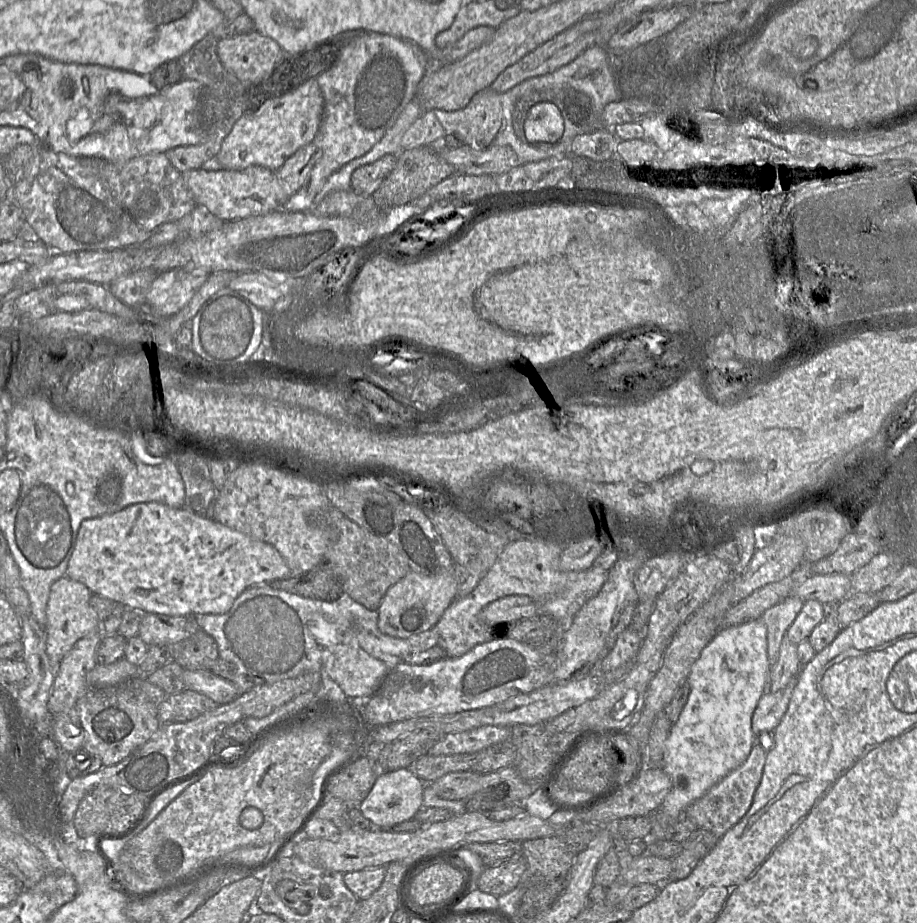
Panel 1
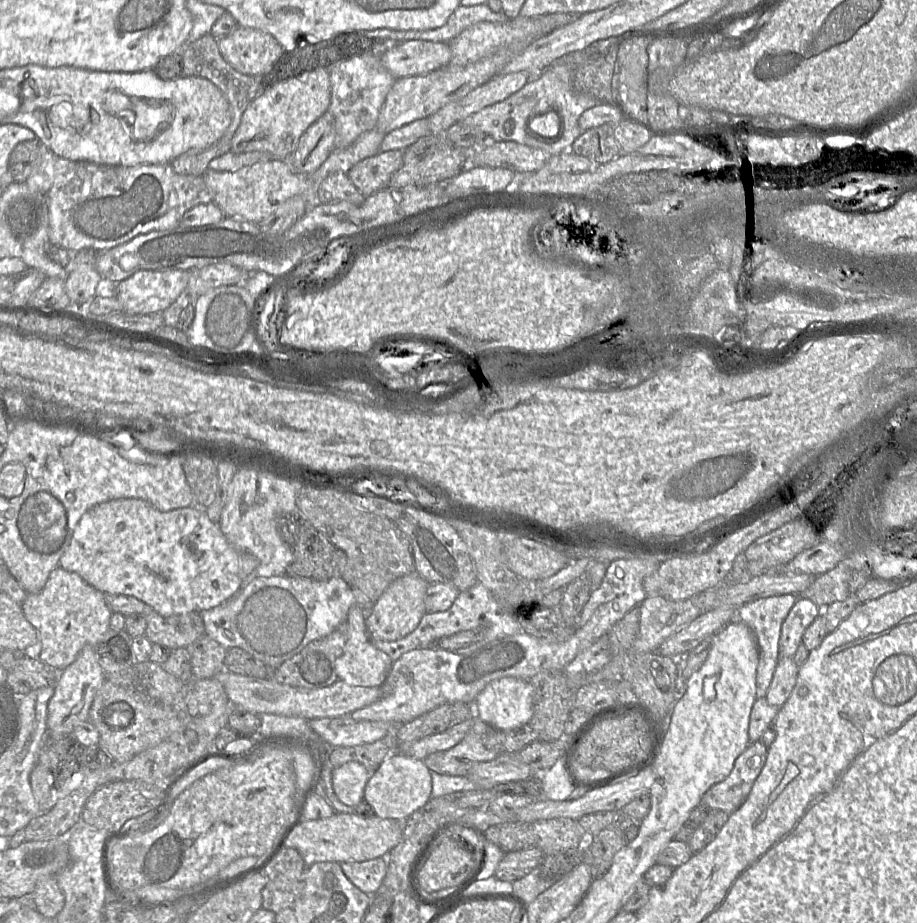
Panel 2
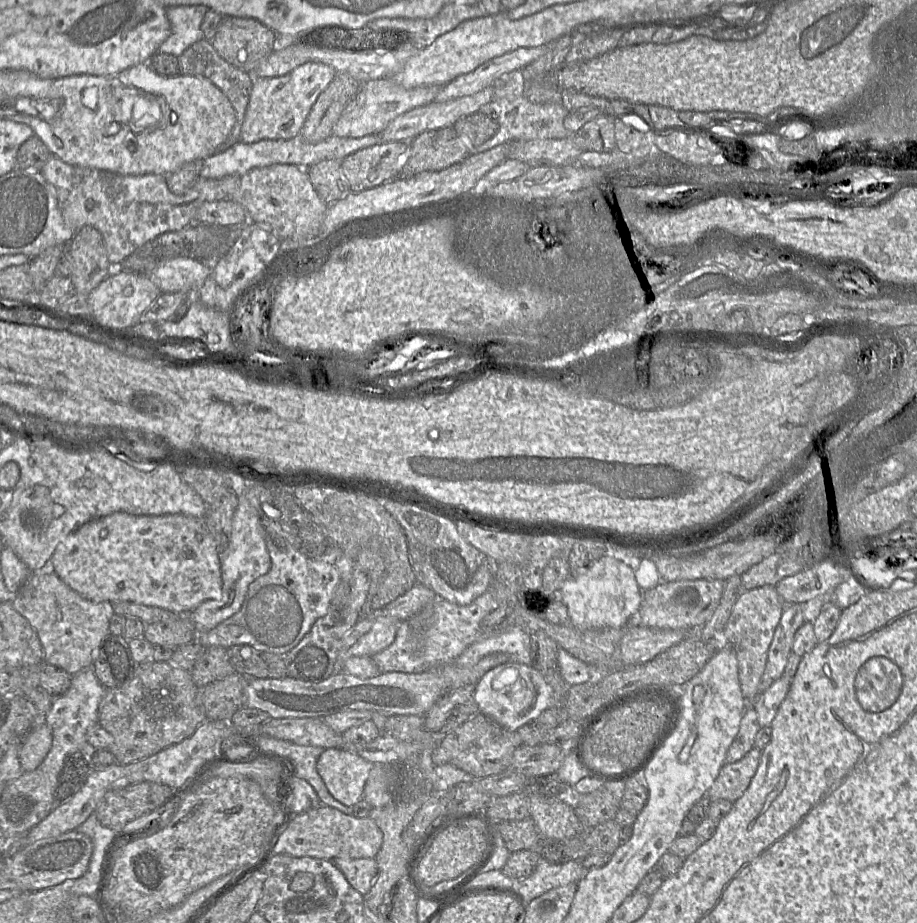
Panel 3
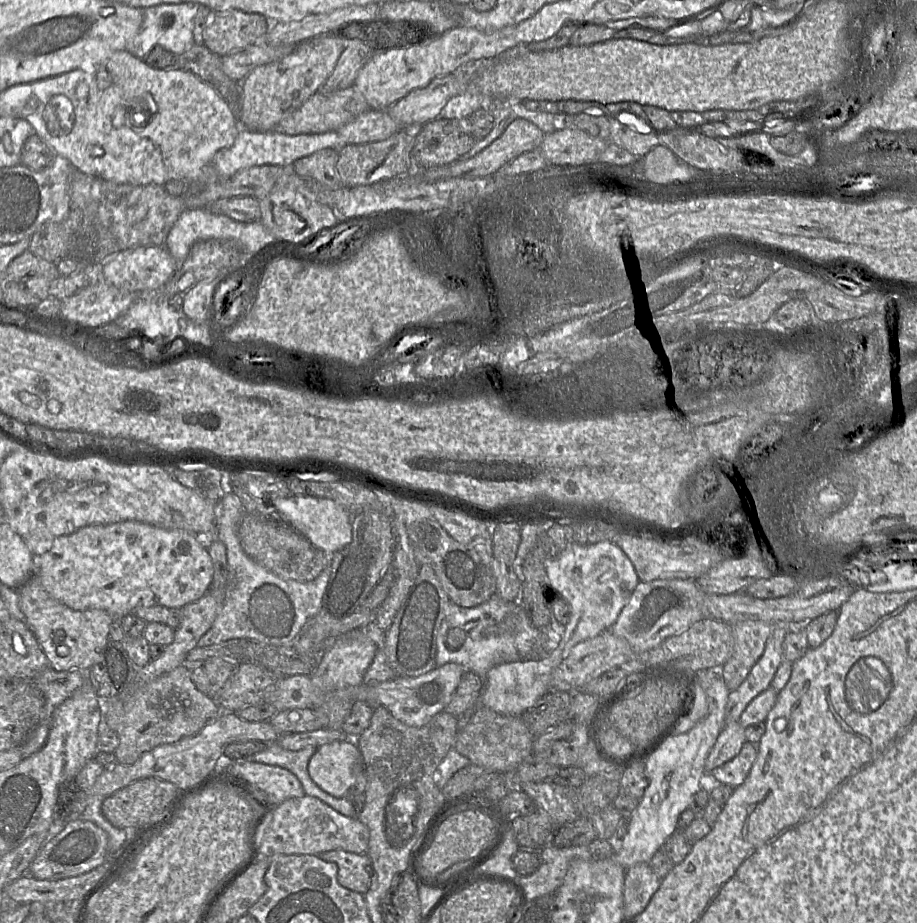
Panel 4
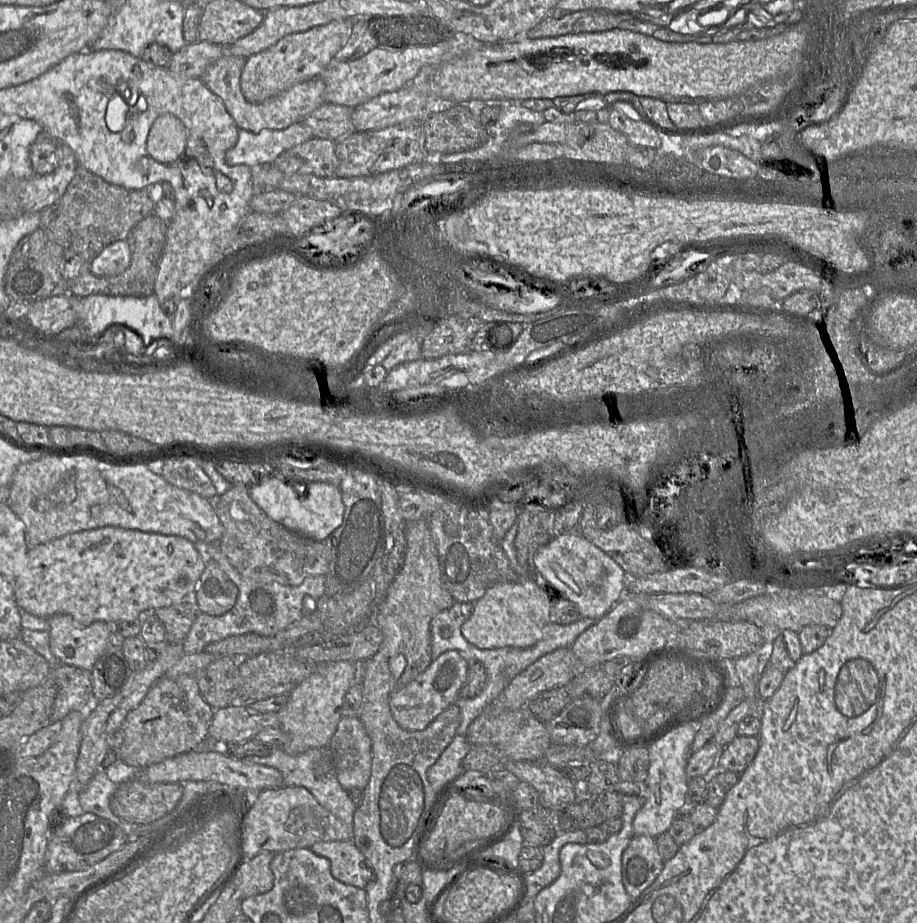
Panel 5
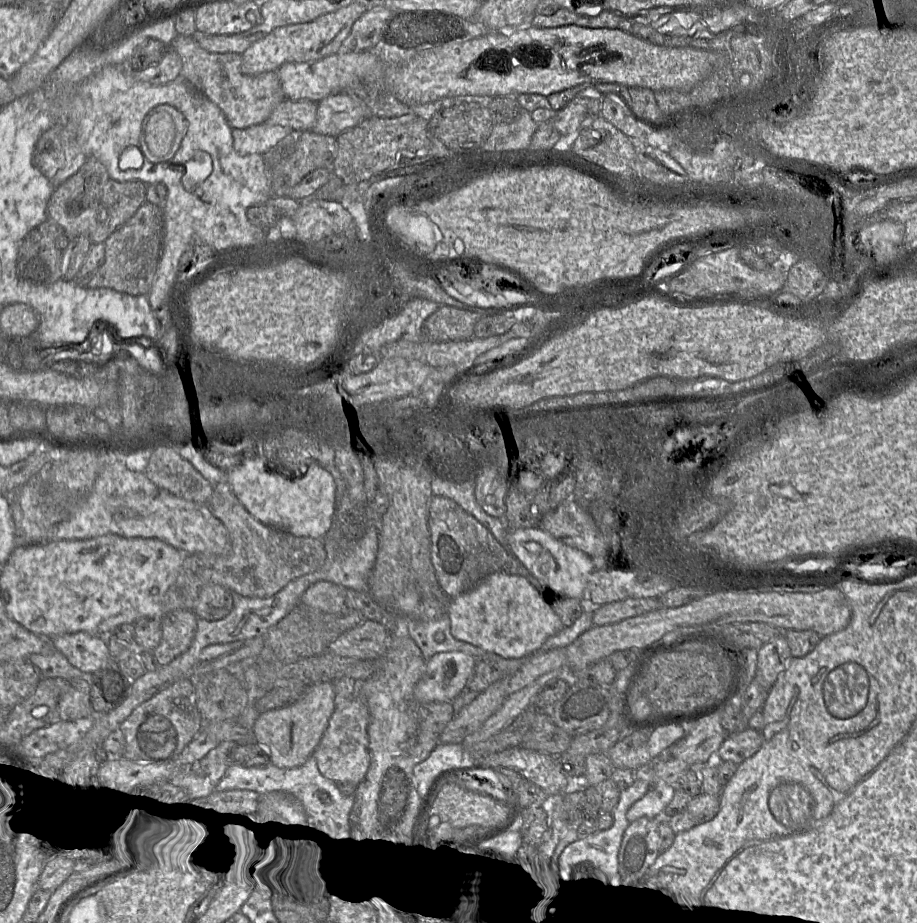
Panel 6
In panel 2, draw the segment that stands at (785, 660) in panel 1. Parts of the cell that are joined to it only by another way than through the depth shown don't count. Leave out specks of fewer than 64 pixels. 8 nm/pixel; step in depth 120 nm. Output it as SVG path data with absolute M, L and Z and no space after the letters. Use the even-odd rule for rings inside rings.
M802 642L793 657L780 657L765 696L770 705L780 709L788 700L796 684L798 670L806 662L809 653Z

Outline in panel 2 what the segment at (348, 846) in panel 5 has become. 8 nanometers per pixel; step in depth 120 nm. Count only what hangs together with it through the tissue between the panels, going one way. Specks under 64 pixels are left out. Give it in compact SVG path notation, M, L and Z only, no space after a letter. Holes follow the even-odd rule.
M386 857L364 862L344 862L340 866L352 884L369 896L379 890L387 873Z

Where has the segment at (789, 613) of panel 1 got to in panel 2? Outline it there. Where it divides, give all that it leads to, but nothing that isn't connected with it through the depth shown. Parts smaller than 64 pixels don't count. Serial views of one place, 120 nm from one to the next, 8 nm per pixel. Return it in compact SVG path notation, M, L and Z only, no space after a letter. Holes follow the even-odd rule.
M784 594L778 596L771 596L760 598L748 602L737 608L737 615L734 621L739 621L747 625L753 632L758 650L759 662L756 672L756 697L765 698L770 687L776 666L780 659L779 654L779 639L781 635L781 628L784 620L795 605L798 599L797 595Z

